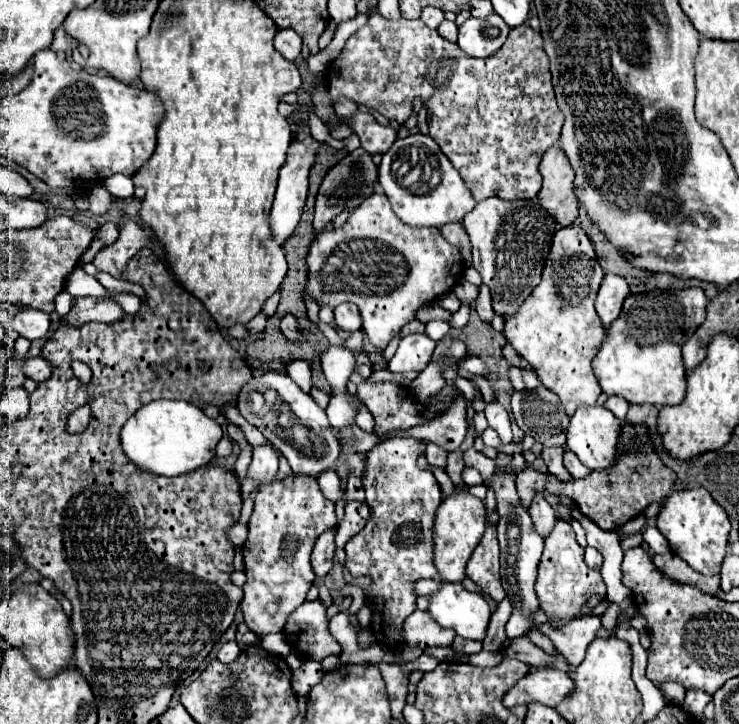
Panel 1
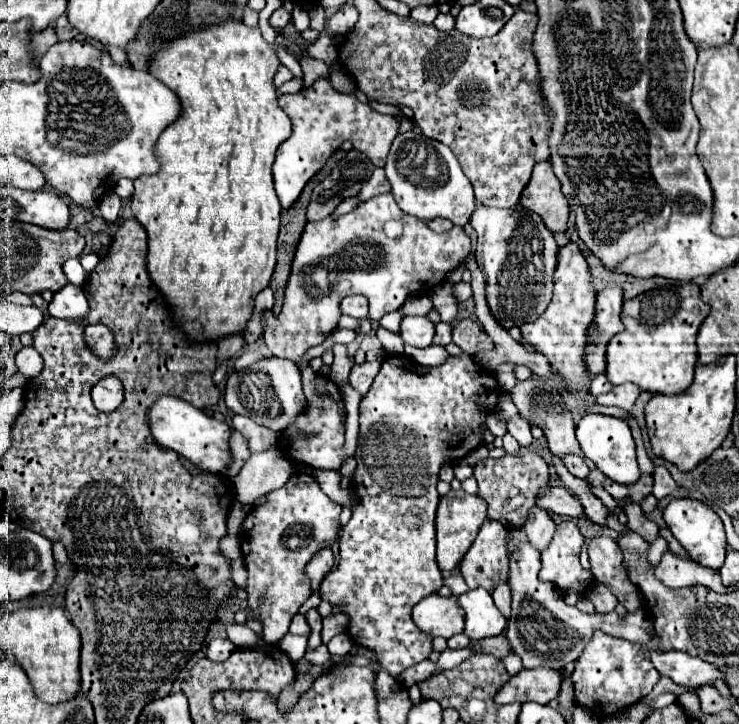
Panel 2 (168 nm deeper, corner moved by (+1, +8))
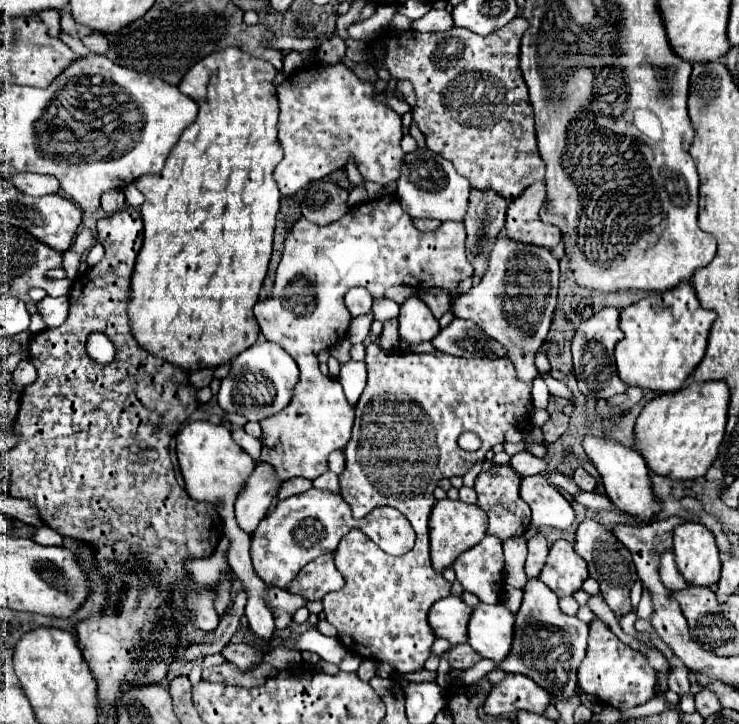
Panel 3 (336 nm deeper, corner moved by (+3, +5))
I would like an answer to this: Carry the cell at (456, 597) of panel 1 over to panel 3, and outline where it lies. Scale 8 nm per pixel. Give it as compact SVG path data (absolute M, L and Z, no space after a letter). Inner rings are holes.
M479 603L469 621L469 645L483 659L503 661L513 643L513 621L515 615L501 603Z

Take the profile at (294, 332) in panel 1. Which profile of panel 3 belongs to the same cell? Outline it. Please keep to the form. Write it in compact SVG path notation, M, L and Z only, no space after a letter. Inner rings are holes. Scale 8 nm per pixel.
M381 197L375 201L361 203L357 207L351 207L339 221L325 227L313 225L305 217L295 221L289 235L285 237L285 249L283 249L281 263L277 267L275 287L267 295L265 301L257 301L255 319L265 339L277 341L295 359L295 363L299 365L301 377L299 377L299 383L295 385L291 403L281 413L275 413L259 421L263 429L261 433L263 451L261 451L259 463L271 465L279 481L289 481L293 477L305 477L313 481L329 469L327 467L329 453L341 451L345 443L349 441L353 417L355 417L353 407L345 399L341 383L337 379L323 375L319 371L319 361L317 361L319 351L329 349L346 338L352 319L344 303L344 296L349 289L365 287L377 299L377 297L383 297L385 289L393 285L421 285L421 289L441 287L447 291L455 291L457 285L467 277L473 277L473 265L467 261L467 255L465 255L463 223L445 221L439 225L439 229L423 233L415 229L411 217L401 209L395 197Z

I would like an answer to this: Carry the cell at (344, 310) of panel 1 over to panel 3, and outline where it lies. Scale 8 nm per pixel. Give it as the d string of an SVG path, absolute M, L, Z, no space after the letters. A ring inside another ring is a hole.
M355 287L345 295L345 305L353 317L367 313L371 309L371 303L373 303L371 293L367 289L361 289L361 287Z

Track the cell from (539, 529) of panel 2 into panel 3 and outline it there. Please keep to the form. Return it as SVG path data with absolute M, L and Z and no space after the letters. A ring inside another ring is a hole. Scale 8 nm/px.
M539 533L535 535L533 539L529 539L529 555L527 555L527 563L525 563L525 575L527 577L539 577L543 565L545 565L545 559L547 559L547 541L545 537Z

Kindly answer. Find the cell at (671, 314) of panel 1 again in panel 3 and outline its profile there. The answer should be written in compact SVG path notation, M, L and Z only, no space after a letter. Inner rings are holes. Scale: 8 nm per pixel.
M689 281L677 289L653 293L621 309L619 327L625 337L615 347L619 377L629 385L651 389L655 393L673 393L681 389L705 355L709 325L713 325L716 318L714 311L707 311L699 305Z

